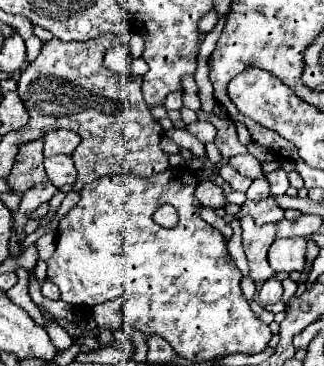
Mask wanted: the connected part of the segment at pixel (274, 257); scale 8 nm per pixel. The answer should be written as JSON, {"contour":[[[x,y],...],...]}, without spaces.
{"contour":[[[277,238],[269,248],[269,262],[275,272],[303,272],[305,258],[305,238]]]}

